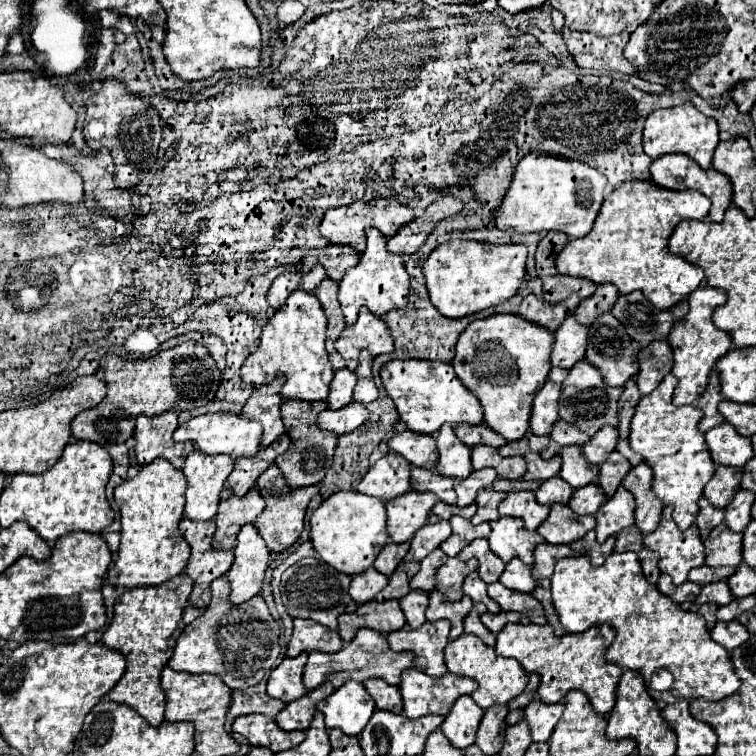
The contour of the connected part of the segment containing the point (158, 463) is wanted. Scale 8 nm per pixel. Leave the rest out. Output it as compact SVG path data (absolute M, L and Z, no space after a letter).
M164 458L152 460L134 478L116 486L114 502L120 508L122 530L118 558L106 572L108 584L124 588L162 584L186 568L190 546L178 530L184 510L184 492L184 474Z

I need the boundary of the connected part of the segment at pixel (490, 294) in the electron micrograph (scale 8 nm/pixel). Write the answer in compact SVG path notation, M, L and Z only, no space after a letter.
M450 240L432 250L422 266L430 302L446 318L462 318L512 298L526 272L524 244L490 244L474 240Z

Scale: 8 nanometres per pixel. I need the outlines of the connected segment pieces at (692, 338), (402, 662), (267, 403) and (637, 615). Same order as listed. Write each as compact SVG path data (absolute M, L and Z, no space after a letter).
M700 286L688 296L688 304L690 304L688 314L682 320L674 322L672 330L668 334L668 344L674 352L672 374L678 378L678 386L676 386L674 396L672 396L672 402L676 406L692 404L704 392L704 386L708 384L708 372L712 370L714 362L732 348L732 340L730 340L728 332L718 330L712 322L714 306L724 304L724 290Z
M360 628L356 636L342 646L342 650L328 654L328 652L310 652L308 664L304 668L304 686L306 690L314 690L322 682L330 680L336 688L340 688L344 682L354 680L354 682L364 682L370 678L380 678L388 684L400 684L400 674L412 666L412 652L394 652L388 648L386 638L372 630L372 628Z
M276 376L270 384L256 388L242 408L242 414L240 414L242 418L256 420L264 428L260 448L270 446L276 438L280 438L286 432L282 418L280 418L280 404L282 404L280 388L282 388L282 384L284 384L284 376Z
M612 552L602 566L592 566L588 556L560 558L550 580L552 604L562 628L584 632L594 624L610 624L616 638L606 648L604 658L620 668L640 670L648 694L658 704L678 702L680 698L722 700L740 688L730 654L710 638L706 620L700 614L680 610L656 586L648 584L634 552Z

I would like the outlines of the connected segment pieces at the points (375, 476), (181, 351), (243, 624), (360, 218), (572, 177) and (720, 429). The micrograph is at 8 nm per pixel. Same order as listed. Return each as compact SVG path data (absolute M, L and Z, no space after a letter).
M396 452L382 456L366 476L360 480L358 492L376 496L382 500L392 500L410 490L410 464Z
M184 342L146 360L124 360L116 354L106 354L100 360L100 374L108 394L96 408L80 412L72 420L72 436L78 440L112 446L126 442L134 432L134 422L140 414L158 416L164 412L184 412L206 406L220 384L220 370L208 350L198 342Z
M218 578L210 584L212 600L204 614L190 622L180 638L168 666L190 674L214 674L230 690L244 690L256 686L278 662L280 656L280 626L270 616L262 596L254 596L244 604L228 602L228 582Z
M378 198L378 200L370 200L370 202L358 200L348 206L338 206L338 208L326 210L318 230L330 244L350 244L354 250L362 252L366 246L364 228L372 226L372 228L378 228L384 236L394 236L400 226L404 226L412 220L414 220L414 212L406 206L400 206L396 200L386 200L386 198Z
M530 152L516 164L510 188L496 208L494 220L500 230L512 228L522 234L558 230L570 238L580 238L592 230L604 200L604 188L606 178L586 162Z
M726 422L706 432L706 444L714 464L744 466L744 462L754 456L750 438L736 434L736 430L732 430Z

